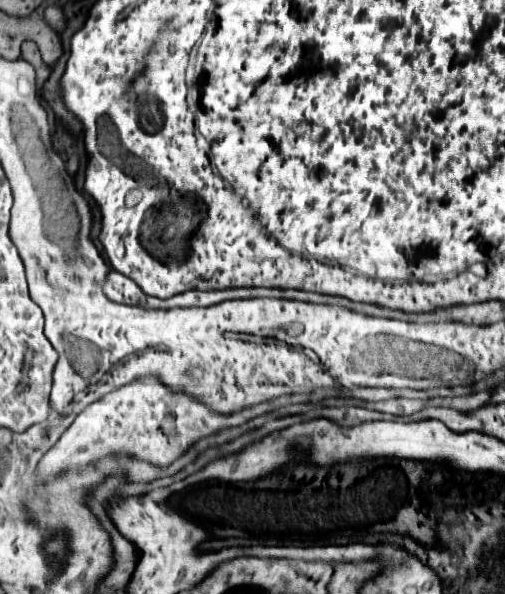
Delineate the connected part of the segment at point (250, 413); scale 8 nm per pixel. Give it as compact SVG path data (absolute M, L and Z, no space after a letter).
M155 376L137 378L131 384L125 384L97 402L89 404L79 420L75 420L69 426L69 436L63 436L55 450L49 450L49 454L41 462L41 472L49 474L49 478L65 468L71 468L75 464L95 462L107 454L113 452L129 452L135 454L147 462L153 464L169 464L177 456L181 456L193 442L197 442L201 436L207 436L211 432L217 432L221 428L229 426L241 426L249 418L255 418L259 414L271 412L283 404L314 403L334 396L350 397L350 391L335 387L319 388L309 395L285 394L273 400L267 400L259 406L245 408L235 414L219 414L211 410L211 406L203 404L191 394L175 392L171 386L159 382Z

